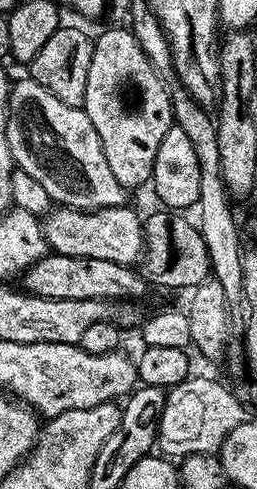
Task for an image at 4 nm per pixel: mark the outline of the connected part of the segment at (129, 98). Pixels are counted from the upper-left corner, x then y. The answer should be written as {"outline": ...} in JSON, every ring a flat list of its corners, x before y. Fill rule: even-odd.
{"outline":[[111,27,94,44,82,108,89,121,93,121,97,137,101,137,105,161,109,161,113,177,128,189,150,184,157,148,175,118,168,84,163,84,164,76,145,57,145,49,141,49,134,30]]}

